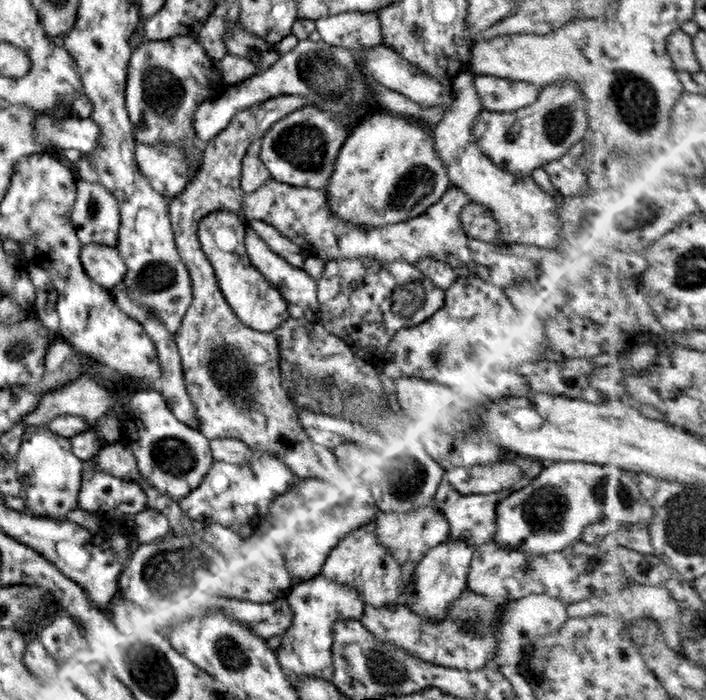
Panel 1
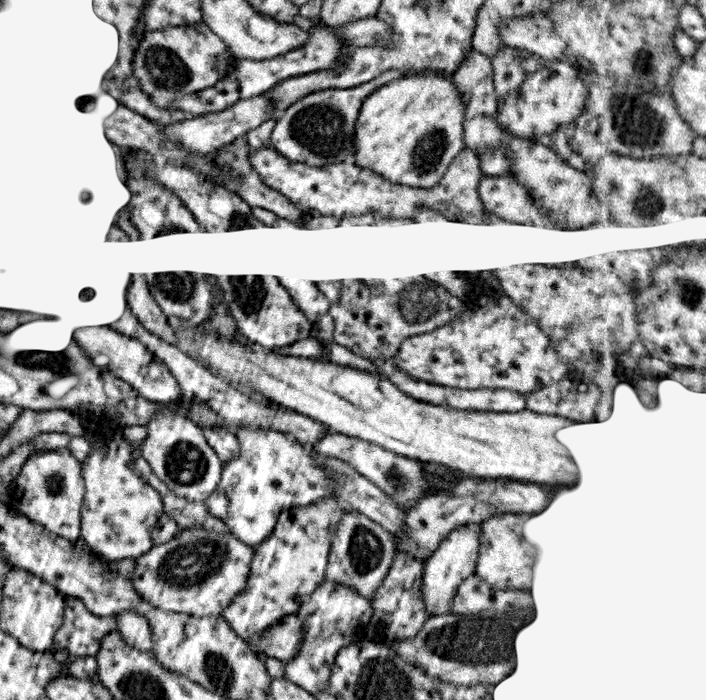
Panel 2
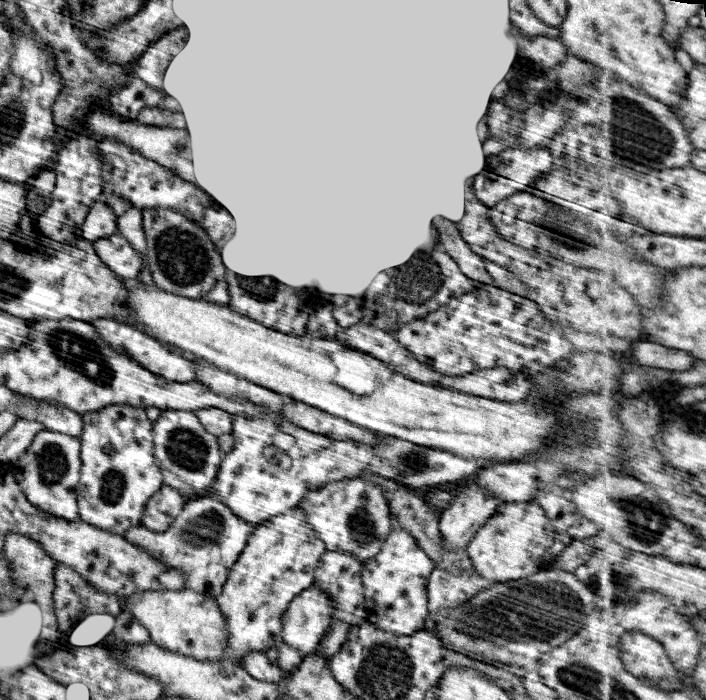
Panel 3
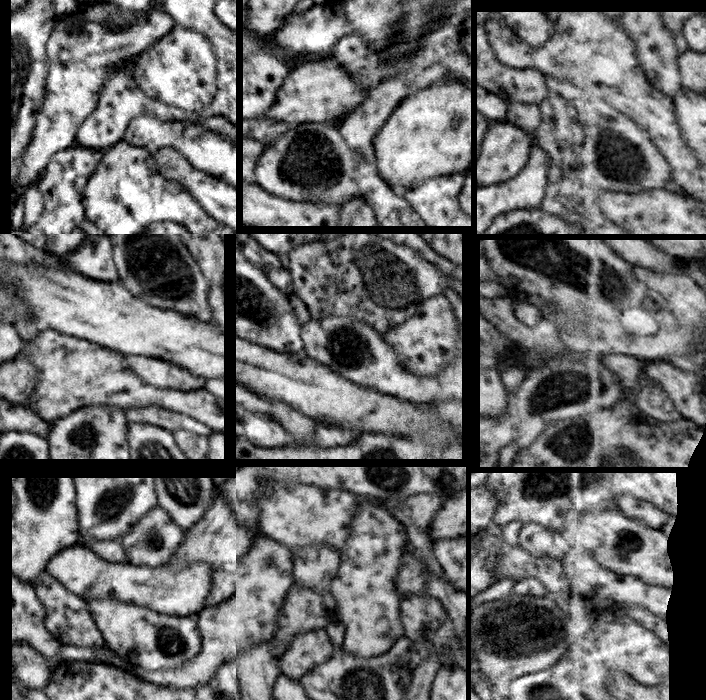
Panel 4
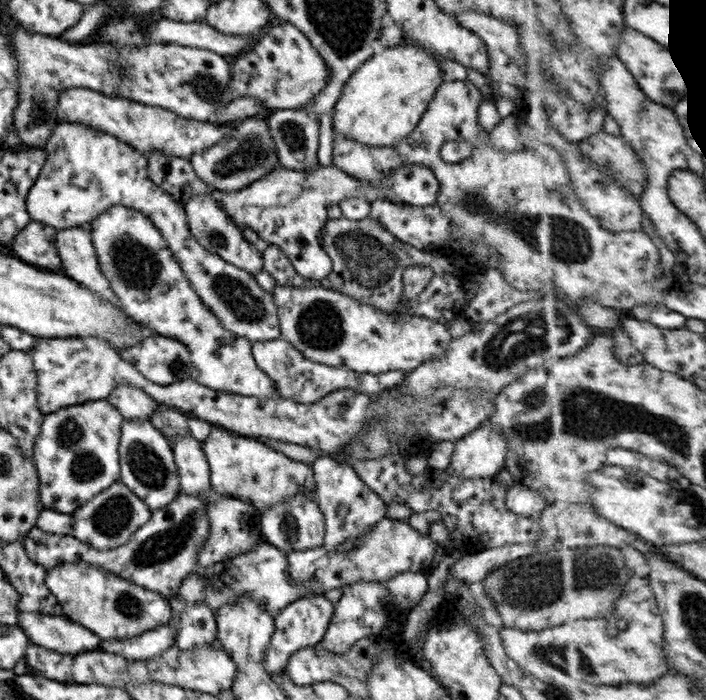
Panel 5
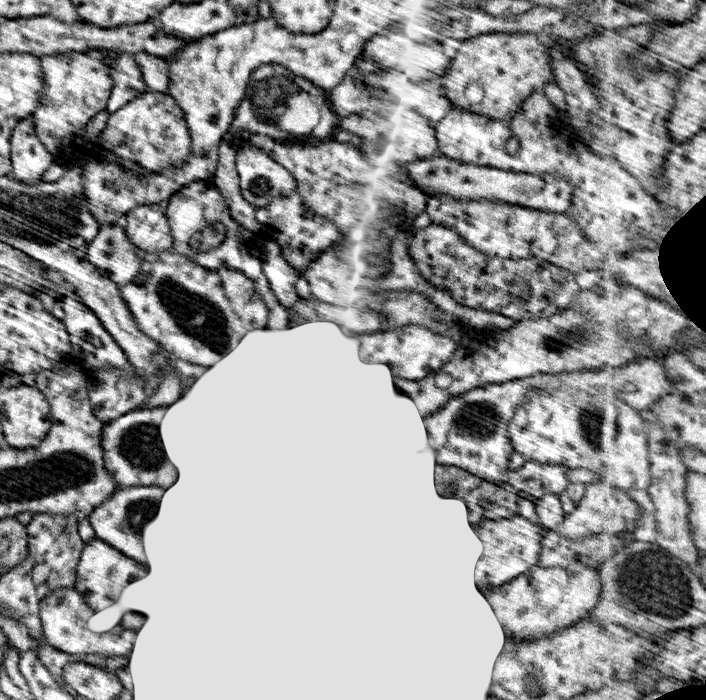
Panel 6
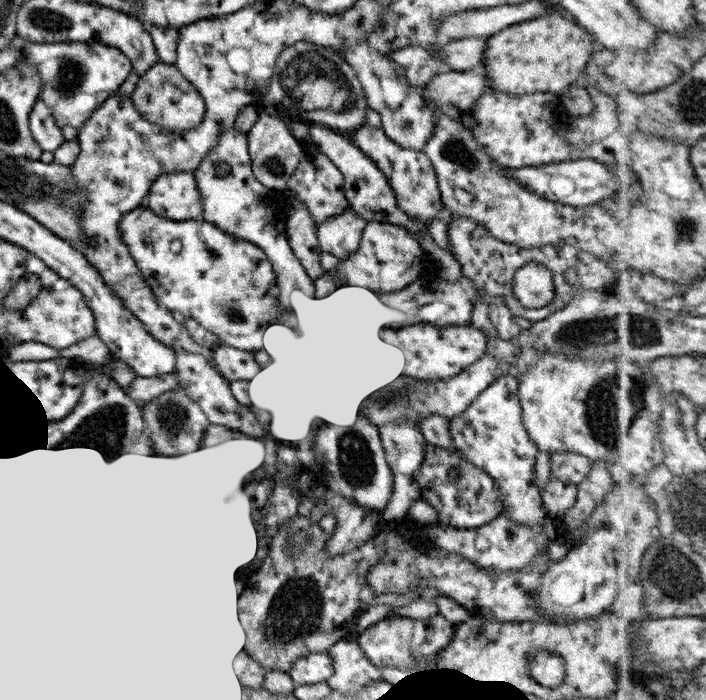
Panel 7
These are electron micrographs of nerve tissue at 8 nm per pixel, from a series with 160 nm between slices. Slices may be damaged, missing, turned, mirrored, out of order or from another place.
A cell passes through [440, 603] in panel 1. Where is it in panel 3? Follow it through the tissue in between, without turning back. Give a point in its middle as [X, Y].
[471, 508]

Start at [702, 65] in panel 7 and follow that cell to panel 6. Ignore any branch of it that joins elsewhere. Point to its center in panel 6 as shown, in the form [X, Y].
[694, 101]

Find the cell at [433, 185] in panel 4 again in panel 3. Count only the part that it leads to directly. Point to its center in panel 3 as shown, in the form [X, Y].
[590, 301]

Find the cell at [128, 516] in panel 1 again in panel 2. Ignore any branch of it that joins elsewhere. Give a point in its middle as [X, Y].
[117, 514]

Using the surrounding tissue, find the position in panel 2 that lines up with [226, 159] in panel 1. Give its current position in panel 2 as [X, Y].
[232, 141]

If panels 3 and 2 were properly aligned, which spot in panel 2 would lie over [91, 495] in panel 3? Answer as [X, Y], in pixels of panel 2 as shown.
[92, 513]

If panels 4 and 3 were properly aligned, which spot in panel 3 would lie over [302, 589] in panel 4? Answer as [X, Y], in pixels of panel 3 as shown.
[327, 573]

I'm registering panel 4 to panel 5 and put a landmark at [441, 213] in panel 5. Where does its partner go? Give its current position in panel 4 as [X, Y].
[492, 252]

